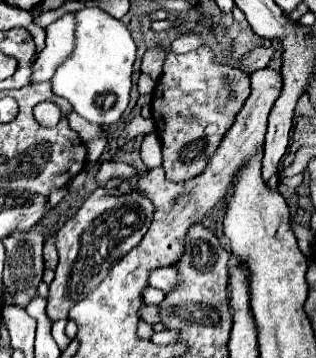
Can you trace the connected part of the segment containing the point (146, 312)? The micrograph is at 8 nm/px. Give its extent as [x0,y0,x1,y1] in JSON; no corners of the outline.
[141,305,161,325]

